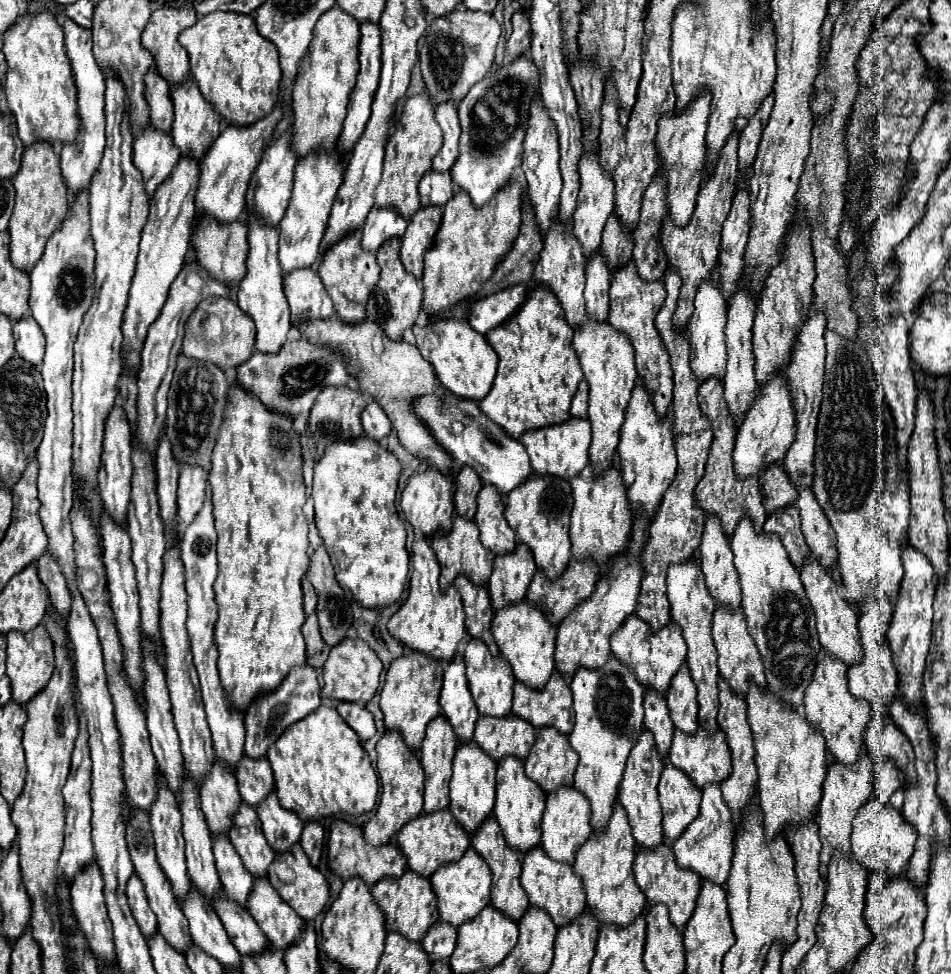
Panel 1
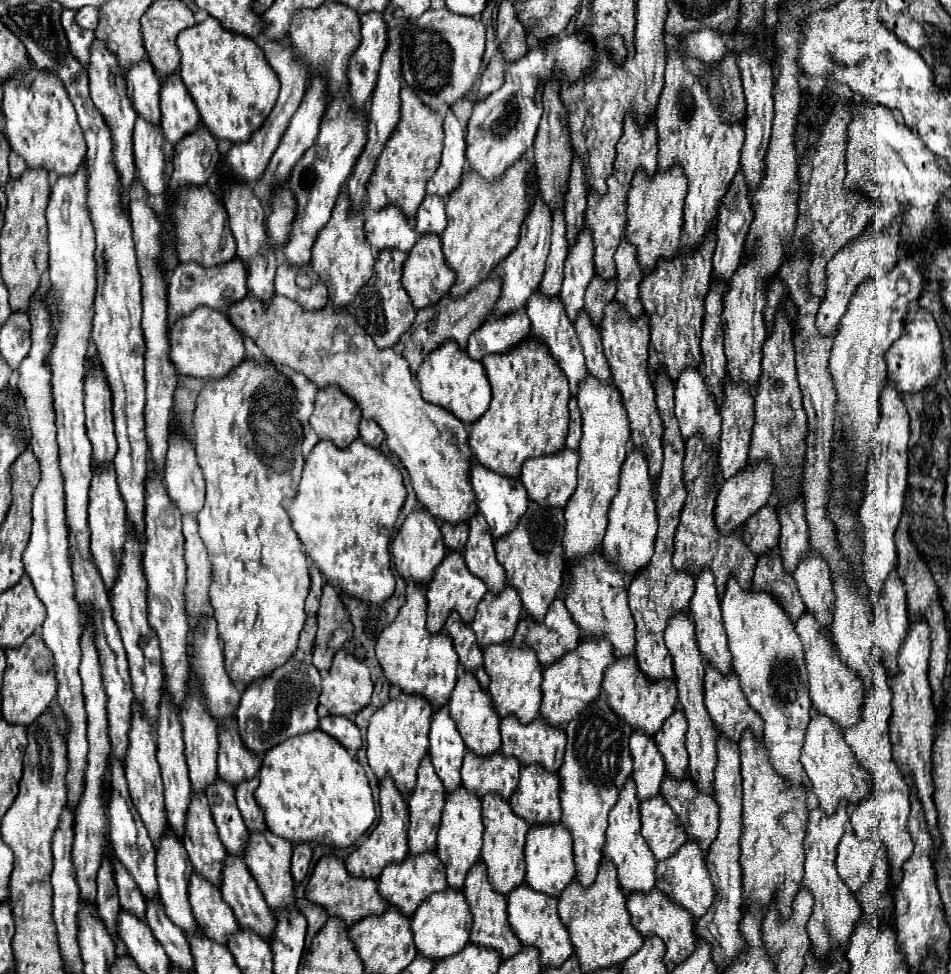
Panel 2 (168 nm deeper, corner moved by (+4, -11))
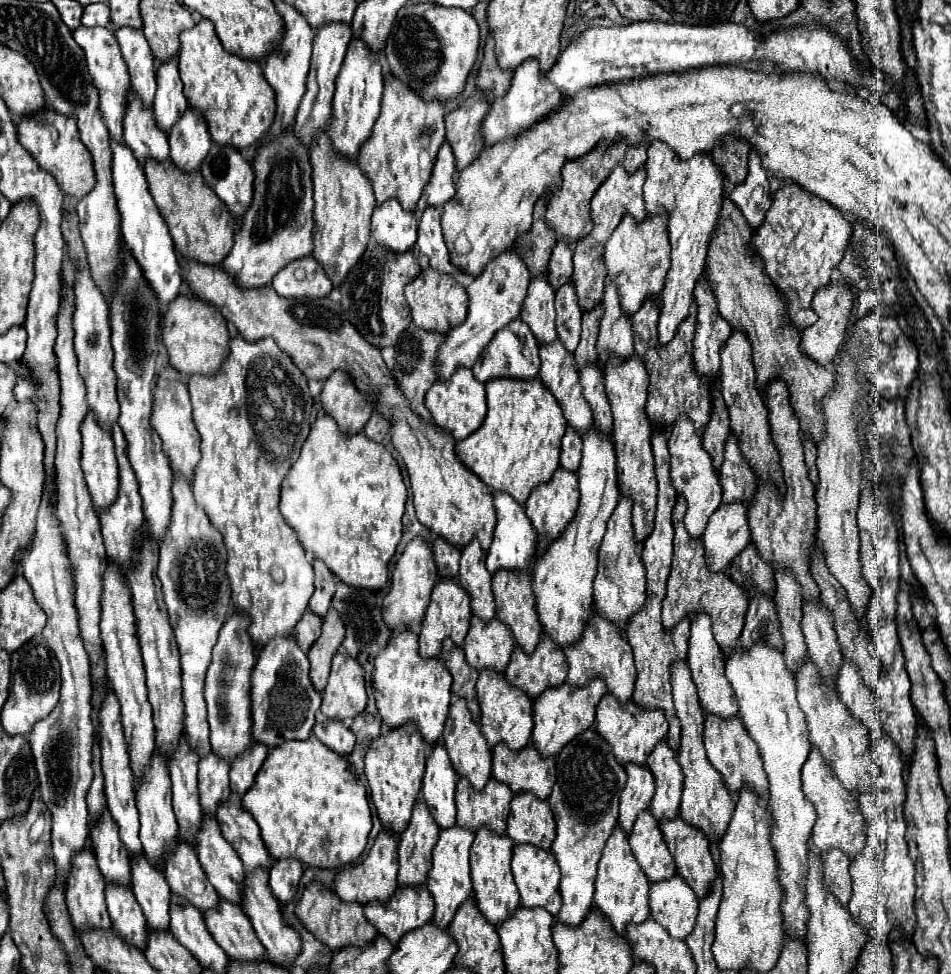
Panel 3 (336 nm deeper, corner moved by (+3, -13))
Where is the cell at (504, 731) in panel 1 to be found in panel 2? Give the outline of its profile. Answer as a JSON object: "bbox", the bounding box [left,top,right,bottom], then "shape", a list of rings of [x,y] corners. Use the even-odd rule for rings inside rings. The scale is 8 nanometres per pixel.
{"bbox":[460,751,520,801],"shape":[[[466,751],[460,771],[462,787],[480,799],[486,793],[496,793],[508,801],[516,789],[518,771],[520,763],[516,763],[516,759],[502,759],[500,753],[488,755],[488,759],[480,759],[478,755],[472,755],[472,751]]]}

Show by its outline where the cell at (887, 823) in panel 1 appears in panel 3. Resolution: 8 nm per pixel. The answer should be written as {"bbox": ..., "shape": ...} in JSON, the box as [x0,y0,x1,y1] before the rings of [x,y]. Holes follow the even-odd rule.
{"bbox":[823,849,853,905],"shape":[[[829,849],[823,853],[823,869],[825,869],[825,885],[839,899],[841,905],[847,905],[851,899],[853,879],[849,873],[849,857],[841,853],[841,849]]]}

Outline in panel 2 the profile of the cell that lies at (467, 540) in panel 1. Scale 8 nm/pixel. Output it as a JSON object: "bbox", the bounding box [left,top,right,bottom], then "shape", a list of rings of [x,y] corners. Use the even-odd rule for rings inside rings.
{"bbox":[426,553,486,635],"shape":[[[448,553],[444,557],[444,561],[440,563],[440,567],[436,569],[436,575],[434,575],[432,583],[428,585],[428,593],[426,593],[426,601],[428,601],[428,623],[426,623],[426,627],[428,627],[428,631],[432,635],[440,633],[442,627],[444,627],[444,621],[448,619],[448,615],[452,611],[456,611],[460,615],[462,623],[470,625],[472,619],[474,619],[474,615],[476,615],[476,605],[480,603],[480,599],[484,597],[484,593],[486,593],[484,583],[480,579],[476,579],[468,571],[462,555],[460,553],[456,553],[456,555]]]}

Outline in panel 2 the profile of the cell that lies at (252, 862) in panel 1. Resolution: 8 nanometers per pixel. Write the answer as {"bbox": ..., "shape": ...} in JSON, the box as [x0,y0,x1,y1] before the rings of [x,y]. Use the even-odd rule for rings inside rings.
{"bbox":[206,777,248,857],"shape":[[[218,777],[212,785],[208,785],[206,797],[222,845],[230,855],[242,857],[248,829],[244,827],[244,819],[240,819],[240,811],[236,807],[234,785]]]}

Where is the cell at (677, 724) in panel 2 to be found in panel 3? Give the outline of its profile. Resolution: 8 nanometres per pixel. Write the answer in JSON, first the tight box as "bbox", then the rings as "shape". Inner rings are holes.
{"bbox":[647,739,683,819],"shape":[[[667,739],[659,741],[647,759],[647,767],[655,775],[655,795],[651,801],[651,813],[661,819],[673,819],[679,813],[679,801],[683,793],[681,767],[677,765],[677,751],[669,747]]]}

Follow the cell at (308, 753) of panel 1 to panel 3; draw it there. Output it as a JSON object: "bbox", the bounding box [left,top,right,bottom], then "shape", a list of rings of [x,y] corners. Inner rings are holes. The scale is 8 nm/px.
{"bbox":[241,735,371,867],"shape":[[[313,735],[305,741],[285,741],[285,745],[271,749],[257,773],[253,789],[243,795],[241,803],[259,823],[261,837],[273,859],[295,857],[311,867],[341,867],[353,863],[363,853],[371,831],[371,809],[365,785],[353,773],[347,759],[337,757],[331,749],[325,749],[325,745],[321,745],[321,741]]]}

